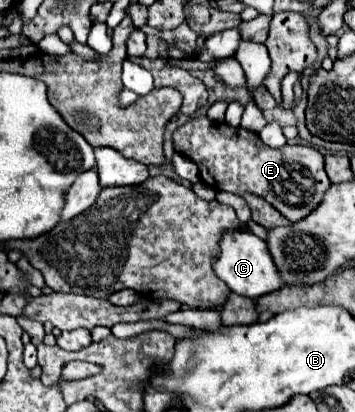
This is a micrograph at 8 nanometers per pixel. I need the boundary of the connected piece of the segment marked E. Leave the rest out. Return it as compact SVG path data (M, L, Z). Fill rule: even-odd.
M204 116L188 120L174 132L174 148L200 168L202 180L212 188L216 186L218 190L234 194L258 194L290 222L308 216L320 204L324 190L330 186L324 172L324 156L316 148L304 144L284 144L274 150L262 144L256 132L232 128L226 122L216 124Z

